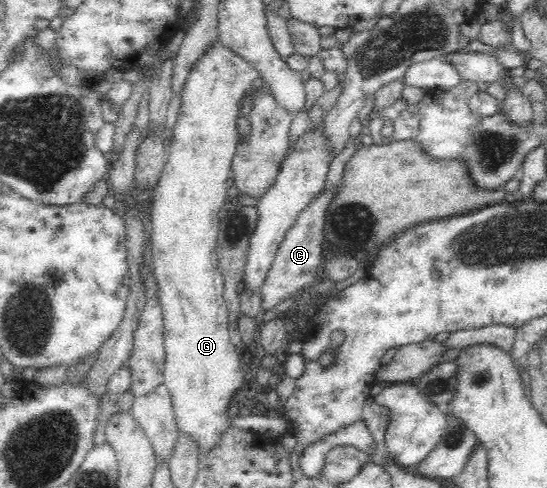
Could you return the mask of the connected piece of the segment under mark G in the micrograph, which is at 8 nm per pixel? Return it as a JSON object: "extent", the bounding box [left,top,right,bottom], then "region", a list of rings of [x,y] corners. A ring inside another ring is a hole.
{"extent":[150,36,258,455],"region":[[[220,36],[206,46],[204,53],[197,59],[196,63],[193,64],[192,69],[188,71],[188,76],[184,82],[182,91],[182,97],[180,97],[180,111],[178,111],[177,122],[173,129],[172,139],[170,140],[169,147],[167,149],[167,158],[159,171],[157,183],[155,185],[154,193],[152,193],[152,201],[150,204],[151,213],[151,226],[152,240],[151,240],[151,253],[154,266],[154,275],[157,285],[158,301],[161,306],[161,312],[163,313],[163,327],[164,327],[164,338],[165,338],[165,370],[164,370],[164,384],[168,386],[171,394],[171,403],[173,404],[173,416],[178,429],[186,430],[190,432],[198,444],[200,444],[200,450],[204,455],[210,448],[217,444],[217,437],[220,431],[230,424],[230,417],[228,416],[228,408],[231,403],[231,399],[239,391],[243,384],[246,384],[244,371],[242,371],[242,365],[240,364],[240,357],[236,353],[236,346],[232,344],[231,335],[229,331],[229,316],[228,309],[223,299],[223,292],[225,287],[225,280],[222,273],[219,271],[219,258],[217,255],[217,235],[219,231],[219,223],[221,216],[227,209],[227,204],[230,201],[226,195],[226,190],[231,181],[231,163],[237,145],[239,142],[239,115],[240,107],[244,102],[244,97],[247,95],[247,90],[251,86],[251,83],[258,77],[258,72],[254,70],[254,67],[244,59],[244,57],[236,54],[232,51],[222,40]]]}

